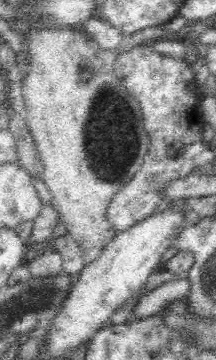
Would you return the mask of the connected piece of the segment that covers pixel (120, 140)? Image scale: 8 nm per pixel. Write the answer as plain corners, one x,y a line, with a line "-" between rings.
63,26
52,27
52,29
42,28
32,29
28,35
29,41
27,45
31,51
32,64
30,65
28,76
22,85
22,95
26,103
25,113
27,124
29,124
30,132
35,138
39,155
42,157
44,163
41,184
47,188
48,194
51,195
50,204
55,210
55,214
64,223
67,233
74,238
75,245
81,250
81,253
93,251
93,249
102,253
110,245
111,240
118,234
118,228
115,227
115,224
110,220
109,216
111,200
131,180
131,177
138,173
139,168
143,165
145,156
148,154
152,135
150,134
149,128
146,127
147,120
145,120
141,105
129,92
116,82
112,68
117,57
117,51
115,51
117,49
107,51
107,55
103,55
101,47
91,42
80,30
69,30
67,29
68,27

